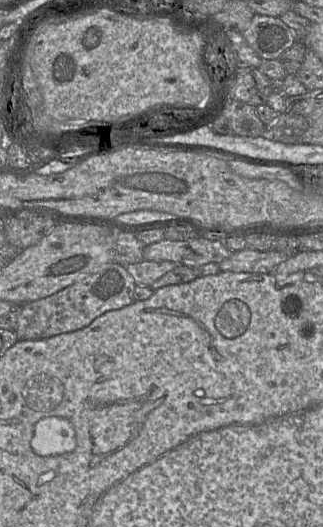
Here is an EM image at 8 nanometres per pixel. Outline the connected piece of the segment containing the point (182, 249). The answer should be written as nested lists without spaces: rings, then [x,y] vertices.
[[[204,235],[188,240],[163,239],[146,245],[143,259],[148,261],[172,261],[190,267],[200,267],[204,264],[220,263],[232,252],[220,240],[210,240]]]

